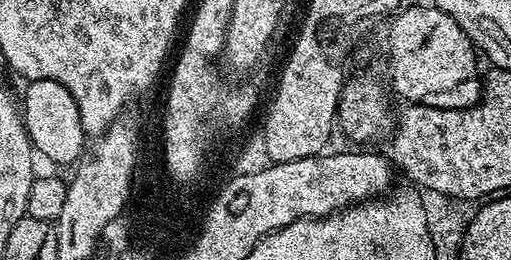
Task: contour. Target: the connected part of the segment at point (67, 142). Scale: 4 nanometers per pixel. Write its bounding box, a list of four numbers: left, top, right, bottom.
[20,79,87,164]

